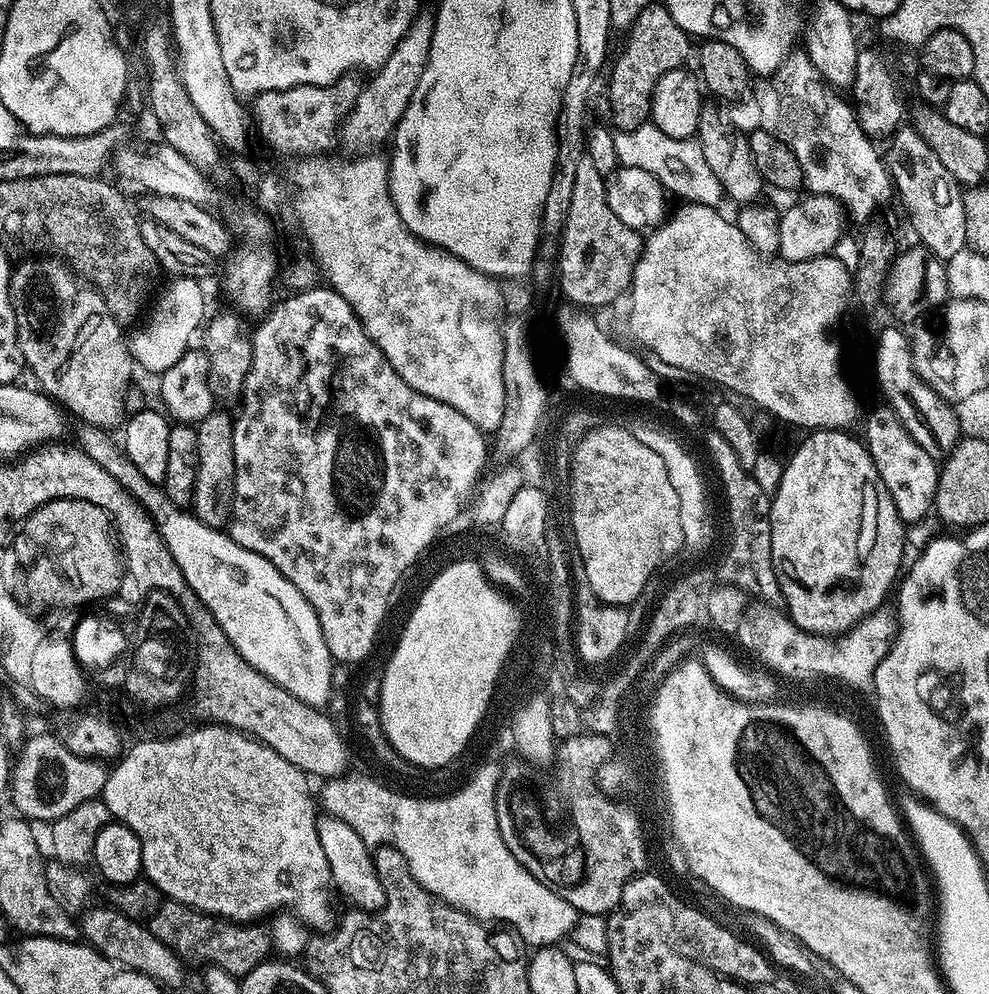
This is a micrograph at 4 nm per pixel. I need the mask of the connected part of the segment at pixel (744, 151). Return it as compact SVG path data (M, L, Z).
M716 102L704 103L696 136L706 163L710 165L710 170L714 170L714 178L718 178L721 193L727 199L729 196L736 206L747 206L761 199L760 191L765 191L766 185L758 174L758 166L754 166L754 154L750 154L747 135L731 123L725 109L719 106Z

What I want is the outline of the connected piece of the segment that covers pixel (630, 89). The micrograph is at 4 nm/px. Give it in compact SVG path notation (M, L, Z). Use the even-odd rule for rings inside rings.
M651 2L634 18L631 27L627 29L628 41L624 44L624 49L620 52L620 57L611 65L612 77L608 80L608 108L612 111L613 129L620 132L629 132L638 130L638 126L649 123L652 119L652 95L654 86L658 86L658 78L675 68L683 68L689 62L688 60L688 43L690 37L688 33L674 22L670 10L664 8L663 3Z

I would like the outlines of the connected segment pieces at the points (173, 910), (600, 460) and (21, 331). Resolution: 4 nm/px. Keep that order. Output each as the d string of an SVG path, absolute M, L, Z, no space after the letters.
M165 899L162 906L158 906L158 914L154 918L146 921L146 926L162 942L162 946L169 948L177 958L185 965L200 964L199 966L211 966L226 970L226 974L243 978L250 974L260 964L269 959L268 952L273 951L272 939L269 936L269 929L260 922L233 922L231 920L221 920L218 916L212 916L208 912L200 912L197 908L191 908L188 904L183 904L177 900Z
M608 422L601 423L601 430L592 432L592 436L584 440L576 456L575 481L580 492L576 498L575 551L582 558L590 589L601 602L629 606L641 594L648 580L660 572L659 568L677 555L680 516L676 516L676 496L672 496L672 488L668 488L668 476L664 476L660 460L628 436L628 426L611 428Z
M24 258L20 265L12 268L10 283L20 353L24 355L27 371L32 371L41 385L36 384L57 405L68 407L77 416L77 421L105 430L113 430L112 428L116 427L119 429L126 416L124 399L133 383L134 361L129 341L120 333L123 332L122 326L110 314L100 293L95 290L83 292L67 263L56 258Z

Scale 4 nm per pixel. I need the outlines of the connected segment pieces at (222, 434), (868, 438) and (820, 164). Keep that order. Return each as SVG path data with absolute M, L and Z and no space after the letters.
M213 410L195 425L198 434L198 478L194 482L191 511L203 524L211 528L227 529L232 519L236 493L236 467L234 466L234 420L220 410Z
M881 406L868 416L864 424L863 443L866 445L870 458L898 510L905 525L912 526L924 520L933 511L936 503L936 487L938 486L938 461L930 458L910 434L902 422L892 413L891 408Z
M803 50L789 52L780 63L776 72L763 81L760 93L754 96L754 101L761 111L760 127L766 129L778 142L786 142L790 150L794 150L794 158L798 158L798 166L802 166L806 188L809 193L818 196L834 198L846 209L847 215L859 222L864 222L873 215L879 204L884 203L888 195L894 192L892 177L888 175L882 152L875 148L873 141L862 130L853 105L844 100L839 91L833 88L818 74L818 66L810 62L808 53Z

